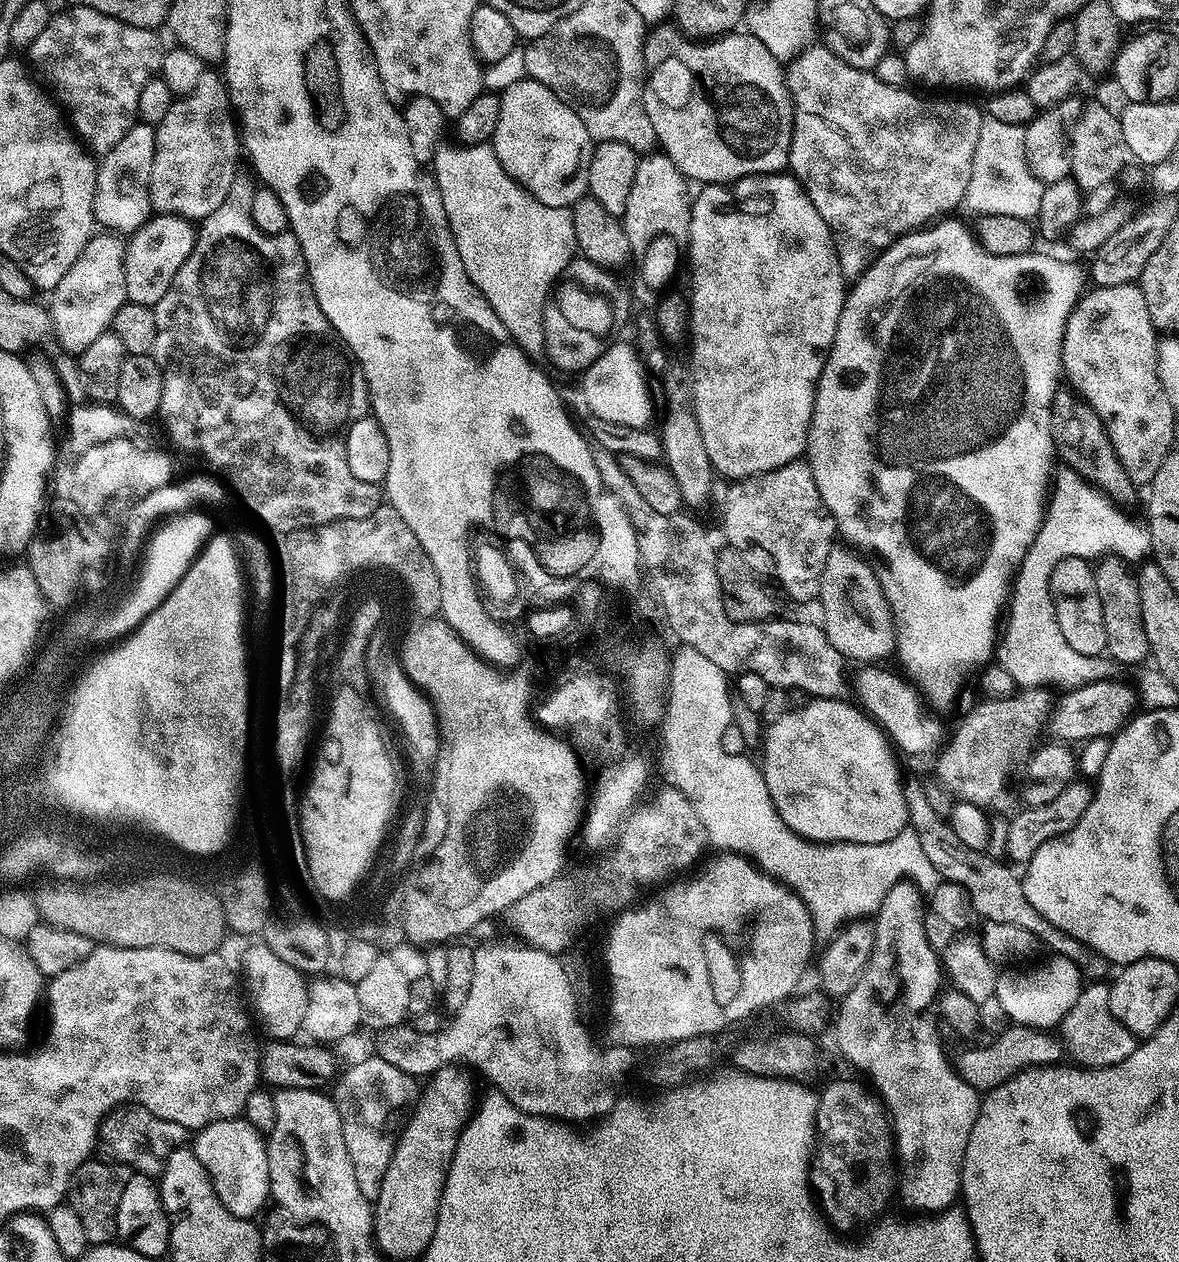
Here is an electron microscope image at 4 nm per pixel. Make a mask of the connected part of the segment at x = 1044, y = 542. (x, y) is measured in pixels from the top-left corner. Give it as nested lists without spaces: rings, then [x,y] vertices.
[[[1061,467],[1055,473],[1044,521],[1040,523],[1038,534],[1012,581],[1010,603],[1006,608],[1008,625],[1005,628],[1003,625],[1002,635],[994,649],[998,664],[1021,689],[1071,690],[1090,682],[1107,680],[1113,675],[1114,664],[1107,655],[1078,654],[1078,650],[1073,650],[1070,642],[1066,642],[1054,614],[1048,583],[1050,574],[1054,574],[1054,566],[1071,556],[1092,562],[1095,556],[1103,558],[1111,554],[1124,562],[1143,561],[1152,550],[1150,534],[1143,523],[1138,524],[1122,512],[1125,511],[1087,484],[1074,469]]]

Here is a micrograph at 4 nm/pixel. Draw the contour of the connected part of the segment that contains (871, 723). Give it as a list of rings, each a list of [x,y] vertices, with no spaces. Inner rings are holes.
[[[812,698],[806,707],[800,711],[788,711],[778,718],[778,722],[767,725],[762,736],[762,749],[764,748],[764,760],[762,759],[762,771],[766,778],[766,790],[770,790],[770,798],[778,810],[778,814],[786,826],[804,840],[814,840],[817,844],[869,844],[870,842],[890,842],[901,830],[909,827],[908,807],[904,797],[905,781],[900,780],[900,768],[896,765],[897,753],[890,743],[885,731],[864,710],[855,703],[847,704],[847,699],[815,699]]]

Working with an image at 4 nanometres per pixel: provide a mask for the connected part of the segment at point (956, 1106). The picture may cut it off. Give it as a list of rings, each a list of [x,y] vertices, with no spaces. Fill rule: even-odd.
[[[888,918],[885,924],[882,922],[876,924],[876,933],[874,934],[874,950],[870,954],[870,958],[866,962],[866,966],[862,970],[862,974],[858,978],[858,982],[848,993],[839,1001],[840,1013],[835,1013],[834,1028],[836,1024],[836,1044],[840,1047],[840,1052],[857,1068],[860,1072],[865,1072],[872,1079],[871,1087],[875,1089],[881,1100],[884,1101],[884,1107],[888,1110],[888,1115],[892,1122],[892,1130],[894,1133],[894,1148],[898,1153],[899,1163],[902,1165],[902,1175],[898,1180],[898,1196],[901,1196],[906,1203],[912,1208],[918,1208],[918,1212],[922,1214],[935,1214],[943,1211],[945,1208],[951,1207],[957,1203],[960,1196],[960,1171],[964,1165],[964,1155],[966,1154],[966,1146],[970,1142],[970,1130],[974,1130],[974,1122],[980,1113],[981,1093],[976,1091],[974,1086],[970,1086],[965,1082],[960,1073],[950,1063],[946,1055],[938,1031],[938,1020],[935,1015],[932,1016],[928,1012],[924,1012],[928,1007],[937,1003],[938,997],[942,991],[942,983],[940,984],[940,976],[942,980],[942,960],[938,955],[937,949],[930,946],[930,942],[926,938],[926,926],[922,922],[916,924],[907,924],[904,918]],[[885,952],[888,955],[888,964],[884,964],[884,960],[880,955]]]

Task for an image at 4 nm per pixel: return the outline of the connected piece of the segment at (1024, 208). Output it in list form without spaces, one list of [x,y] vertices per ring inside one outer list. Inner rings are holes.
[[[986,118],[982,124],[970,181],[964,195],[964,204],[977,215],[1007,214],[1023,220],[1035,219],[1041,210],[1045,185],[1030,174],[1024,152],[1024,128],[1021,125]]]

